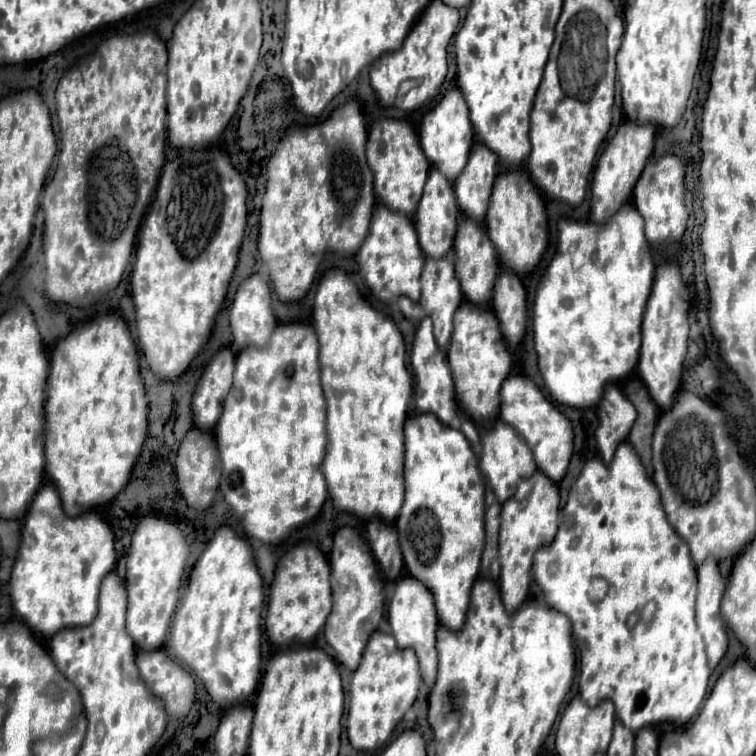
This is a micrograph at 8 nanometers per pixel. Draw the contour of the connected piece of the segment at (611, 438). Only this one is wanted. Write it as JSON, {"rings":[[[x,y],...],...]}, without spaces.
{"rings":[[[611,383],[603,393],[603,399],[597,407],[599,427],[597,427],[597,447],[605,463],[611,461],[617,445],[627,439],[631,425],[635,423],[637,411],[623,391]]]}

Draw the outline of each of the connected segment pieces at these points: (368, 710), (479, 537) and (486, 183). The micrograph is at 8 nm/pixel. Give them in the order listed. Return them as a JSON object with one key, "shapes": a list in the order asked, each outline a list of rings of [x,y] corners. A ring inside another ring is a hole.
{"shapes":[[[[375,631],[371,635],[361,665],[351,679],[351,701],[347,713],[347,735],[357,751],[377,751],[387,745],[395,725],[403,719],[405,711],[413,705],[421,685],[419,663],[415,651],[397,647],[393,635]]],[[[417,415],[405,421],[405,503],[397,517],[399,543],[407,573],[423,581],[435,597],[439,623],[457,631],[463,627],[471,603],[471,587],[479,575],[483,551],[483,515],[485,487],[477,467],[477,457],[471,451],[465,435],[453,427],[443,427],[435,415]]],[[[475,143],[467,167],[455,179],[455,197],[461,211],[477,223],[485,221],[491,187],[497,175],[497,161],[483,143]]]]}

